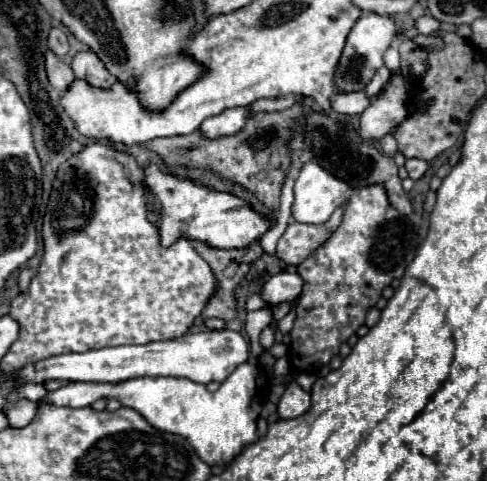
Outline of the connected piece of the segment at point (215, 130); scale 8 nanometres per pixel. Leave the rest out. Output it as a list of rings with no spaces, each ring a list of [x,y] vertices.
[[[247,106],[223,110],[217,116],[209,116],[201,124],[201,130],[205,132],[207,138],[221,138],[221,136],[227,136],[227,134],[237,134],[245,126],[247,114],[249,114]]]

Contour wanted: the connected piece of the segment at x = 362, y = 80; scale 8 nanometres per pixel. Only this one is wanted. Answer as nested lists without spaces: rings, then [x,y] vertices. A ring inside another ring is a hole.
[[[373,12],[363,14],[351,28],[351,32],[347,36],[347,44],[345,44],[339,64],[335,68],[333,82],[335,82],[337,92],[349,94],[349,92],[365,90],[365,86],[373,80],[373,74],[383,66],[383,54],[391,46],[393,38],[395,38],[395,24],[389,16],[379,16]]]

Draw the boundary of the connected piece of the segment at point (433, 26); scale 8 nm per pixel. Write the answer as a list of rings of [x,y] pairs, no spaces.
[[[425,14],[425,16],[421,16],[421,18],[417,18],[415,20],[415,28],[417,28],[417,32],[419,34],[431,34],[431,32],[435,32],[435,30],[439,30],[439,22],[435,22],[435,18],[431,18],[431,14]]]

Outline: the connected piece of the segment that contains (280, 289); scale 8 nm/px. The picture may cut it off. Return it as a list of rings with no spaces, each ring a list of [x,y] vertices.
[[[281,270],[279,274],[271,276],[263,288],[261,288],[261,298],[267,302],[267,306],[277,306],[283,302],[291,302],[301,294],[303,280],[295,272]]]

